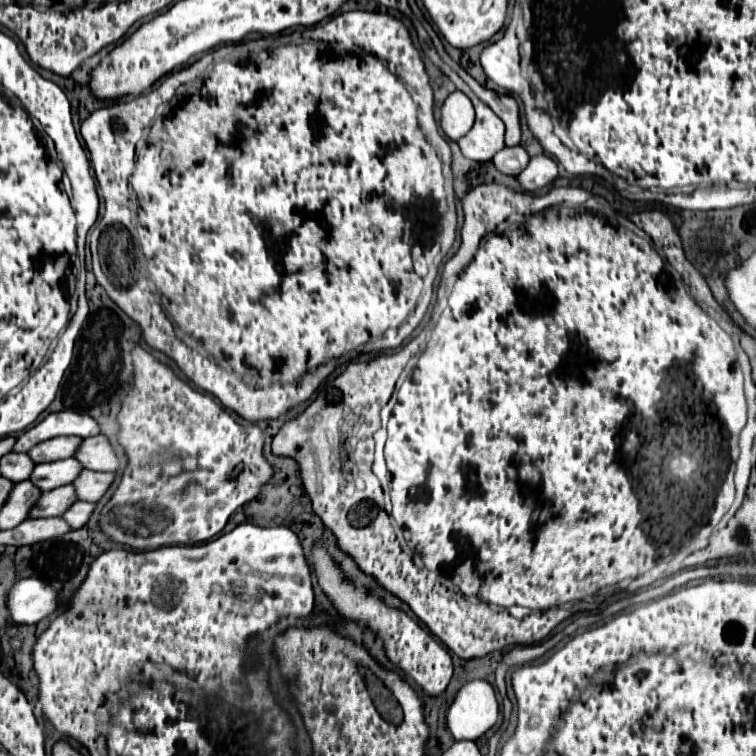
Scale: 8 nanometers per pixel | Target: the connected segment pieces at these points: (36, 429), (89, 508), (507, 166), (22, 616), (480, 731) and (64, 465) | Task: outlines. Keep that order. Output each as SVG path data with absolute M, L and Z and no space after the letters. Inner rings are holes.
M73 410L55 412L55 414L49 414L45 420L37 422L35 426L31 426L29 430L25 430L23 434L19 434L13 450L15 452L29 452L39 442L45 442L55 436L89 438L89 436L97 436L99 432L101 432L99 424L89 414L79 414Z
M79 500L79 502L75 502L75 506L71 506L71 508L63 514L63 518L71 524L71 528L83 528L83 526L89 522L95 506L97 506L97 504L81 502L81 500Z
M517 144L517 146L513 146L513 148L503 148L503 150L499 150L499 152L495 154L495 158L493 158L493 164L495 164L497 170L503 172L503 174L519 176L519 174L525 170L525 166L529 164L529 154L527 154L527 150L525 150L521 144Z
M23 578L15 582L7 596L11 618L19 624L37 624L51 616L59 606L59 594L39 578Z
M485 680L467 682L455 696L447 714L447 726L455 740L477 740L495 726L499 702Z
M67 458L67 460L59 460L59 462L37 464L29 480L35 486L39 486L39 490L47 492L47 490L55 490L59 486L75 482L75 478L79 476L79 470L83 470L81 462L75 458Z

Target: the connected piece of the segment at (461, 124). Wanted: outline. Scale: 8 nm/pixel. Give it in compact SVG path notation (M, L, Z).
M455 90L453 94L447 96L445 104L441 106L441 128L443 132L451 138L451 140L459 140L461 136L465 136L475 120L475 110L471 100Z

